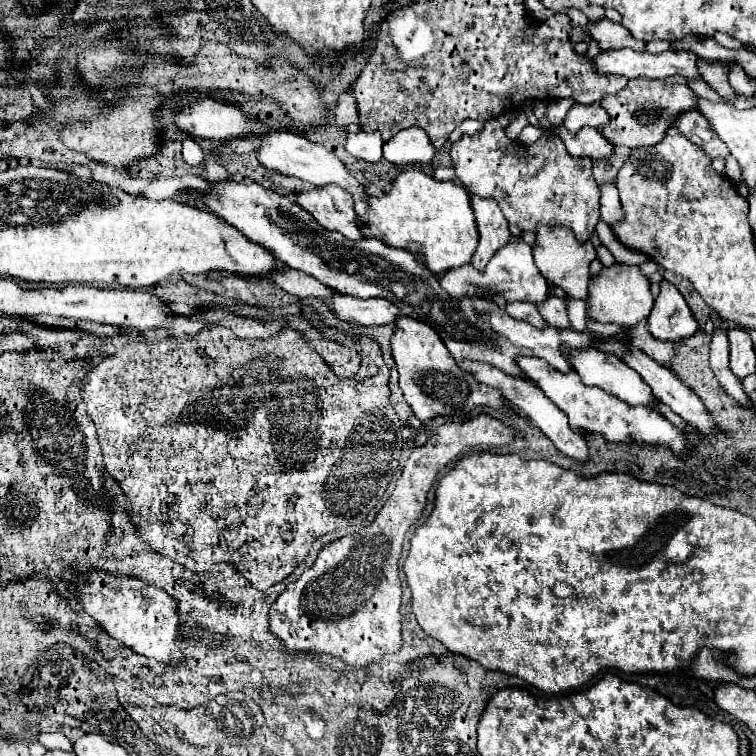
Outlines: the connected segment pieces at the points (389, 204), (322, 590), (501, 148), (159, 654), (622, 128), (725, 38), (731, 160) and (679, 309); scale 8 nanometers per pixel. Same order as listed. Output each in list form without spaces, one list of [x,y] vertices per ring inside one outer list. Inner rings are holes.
[[[407,169],[399,173],[393,187],[383,197],[371,197],[371,211],[359,217],[365,237],[375,237],[389,247],[401,247],[411,253],[423,253],[427,267],[435,275],[457,269],[471,261],[479,233],[469,191],[455,181],[437,181],[423,171]]]
[[[479,415],[465,423],[443,423],[437,433],[423,445],[413,449],[407,459],[403,473],[397,481],[397,487],[383,509],[377,513],[377,519],[351,537],[341,537],[319,551],[315,563],[287,589],[277,597],[269,609],[269,629],[273,635],[283,639],[289,653],[313,651],[329,653],[333,657],[345,659],[349,665],[365,667],[371,661],[379,661],[385,655],[397,653],[401,647],[401,579],[399,579],[399,559],[403,551],[403,539],[411,525],[415,525],[427,505],[427,493],[431,491],[439,471],[443,471],[455,457],[463,455],[461,451],[477,445],[505,445],[513,441],[513,431],[503,423],[495,421],[489,415]]]
[[[491,119],[485,123],[483,131],[451,145],[451,161],[457,179],[473,195],[493,197],[509,225],[531,233],[537,233],[539,225],[563,225],[575,233],[579,243],[587,243],[595,233],[601,189],[593,179],[591,159],[569,155],[559,137],[543,133],[539,141],[523,147],[507,139],[499,121]]]
[[[91,571],[87,577],[89,577],[89,585],[79,589],[71,587],[69,591],[79,597],[83,609],[111,637],[133,647],[137,653],[157,661],[167,663],[167,661],[183,659],[183,651],[177,645],[173,645],[173,639],[177,637],[177,625],[179,625],[177,603],[173,597],[169,597],[163,589],[155,589],[131,577],[115,577],[97,571]]]
[[[637,77],[621,89],[621,93],[609,95],[601,99],[601,105],[609,113],[611,121],[603,127],[603,135],[613,145],[625,145],[625,147],[649,147],[657,145],[661,137],[665,137],[665,129],[669,125],[677,123],[679,113],[687,113],[689,109],[695,109],[697,95],[689,89],[687,81],[683,77],[669,77],[669,79],[647,79]]]
[[[717,32],[714,35],[714,38],[719,44],[721,44],[722,46],[726,48],[729,48],[732,50],[745,49],[743,44],[739,40],[733,37],[729,37],[728,35],[725,35],[724,33]]]
[[[729,154],[725,158],[725,165],[727,177],[733,182],[739,182],[741,179],[741,168],[733,155]]]
[[[665,279],[661,281],[661,293],[655,299],[653,313],[647,321],[651,335],[661,341],[679,341],[699,331],[699,323],[683,301],[679,289]]]

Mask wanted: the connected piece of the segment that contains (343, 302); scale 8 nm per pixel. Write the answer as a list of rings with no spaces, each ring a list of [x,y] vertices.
[[[335,295],[331,309],[343,321],[355,321],[365,327],[373,325],[395,325],[397,317],[401,315],[399,309],[385,299],[357,299],[349,295]]]

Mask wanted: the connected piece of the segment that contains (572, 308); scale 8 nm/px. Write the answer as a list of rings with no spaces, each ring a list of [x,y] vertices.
[[[571,299],[567,305],[569,311],[569,319],[571,319],[571,329],[575,331],[585,331],[585,301],[577,301]]]

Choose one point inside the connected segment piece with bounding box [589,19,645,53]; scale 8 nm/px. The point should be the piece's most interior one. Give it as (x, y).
(610, 36)

